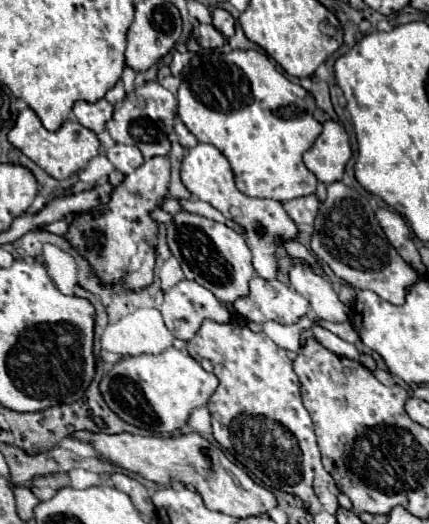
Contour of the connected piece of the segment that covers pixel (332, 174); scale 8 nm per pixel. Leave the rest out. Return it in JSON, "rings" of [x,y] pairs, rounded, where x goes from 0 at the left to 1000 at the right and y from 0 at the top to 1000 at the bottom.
{"rings":[[[760,231],[737,273],[709,292],[709,311],[741,345],[769,353],[797,342],[816,296],[816,261],[802,239],[788,231]]]}

